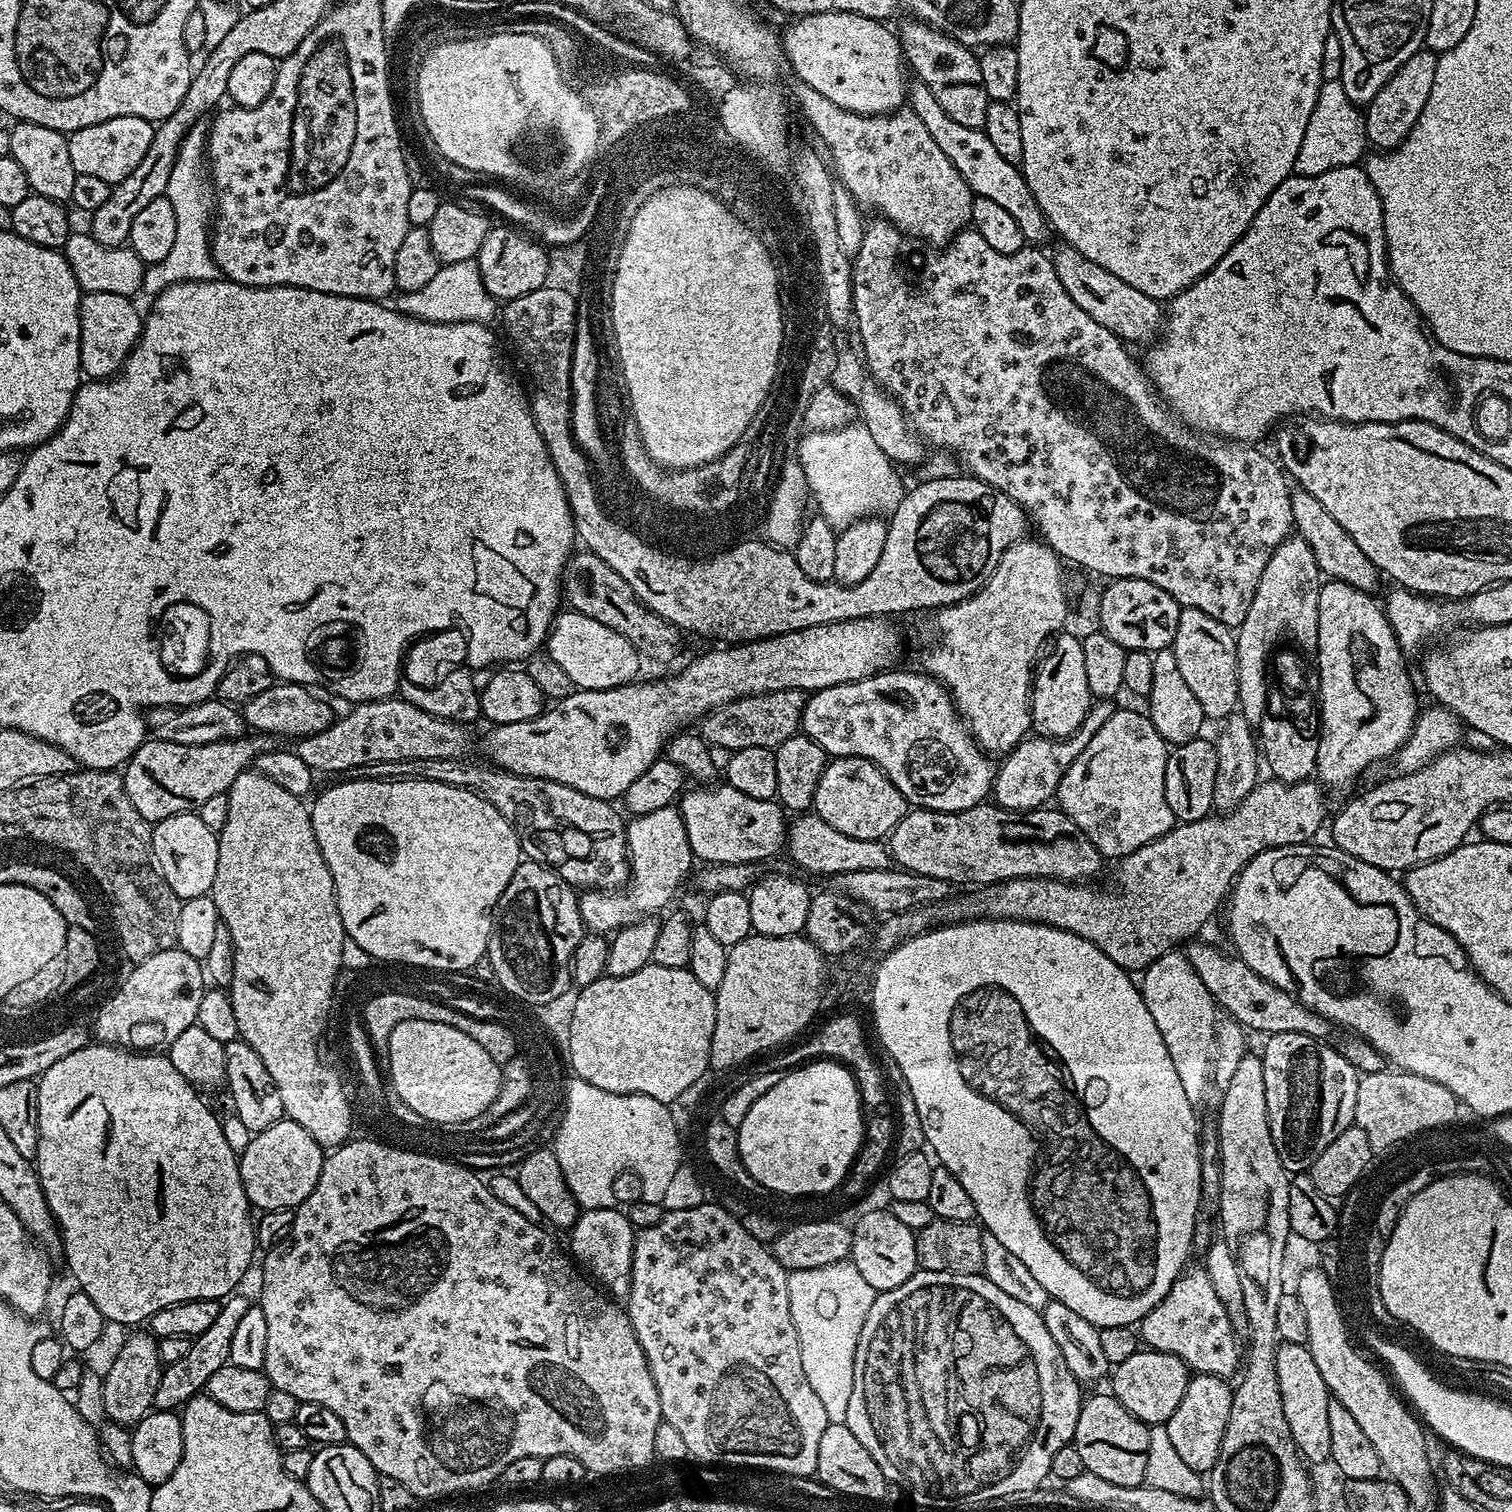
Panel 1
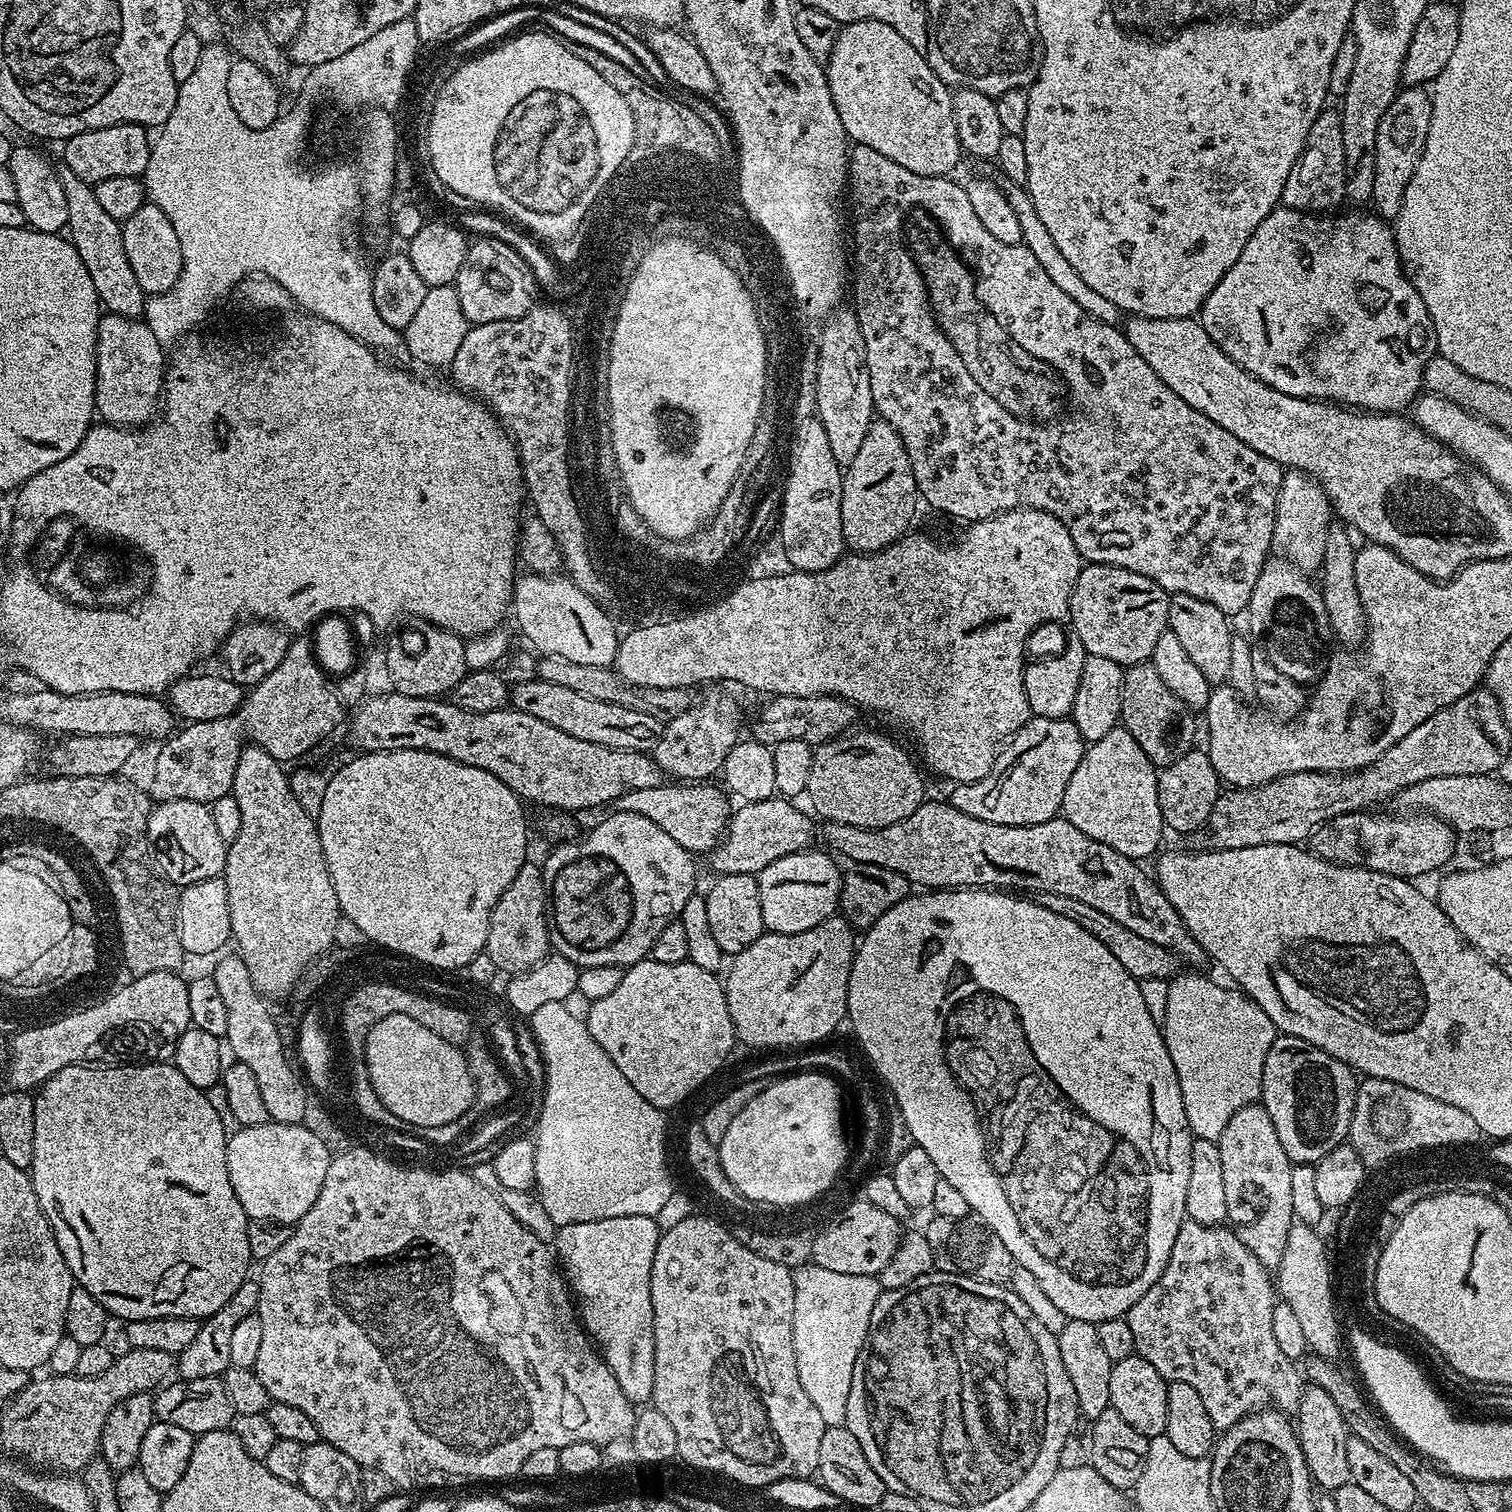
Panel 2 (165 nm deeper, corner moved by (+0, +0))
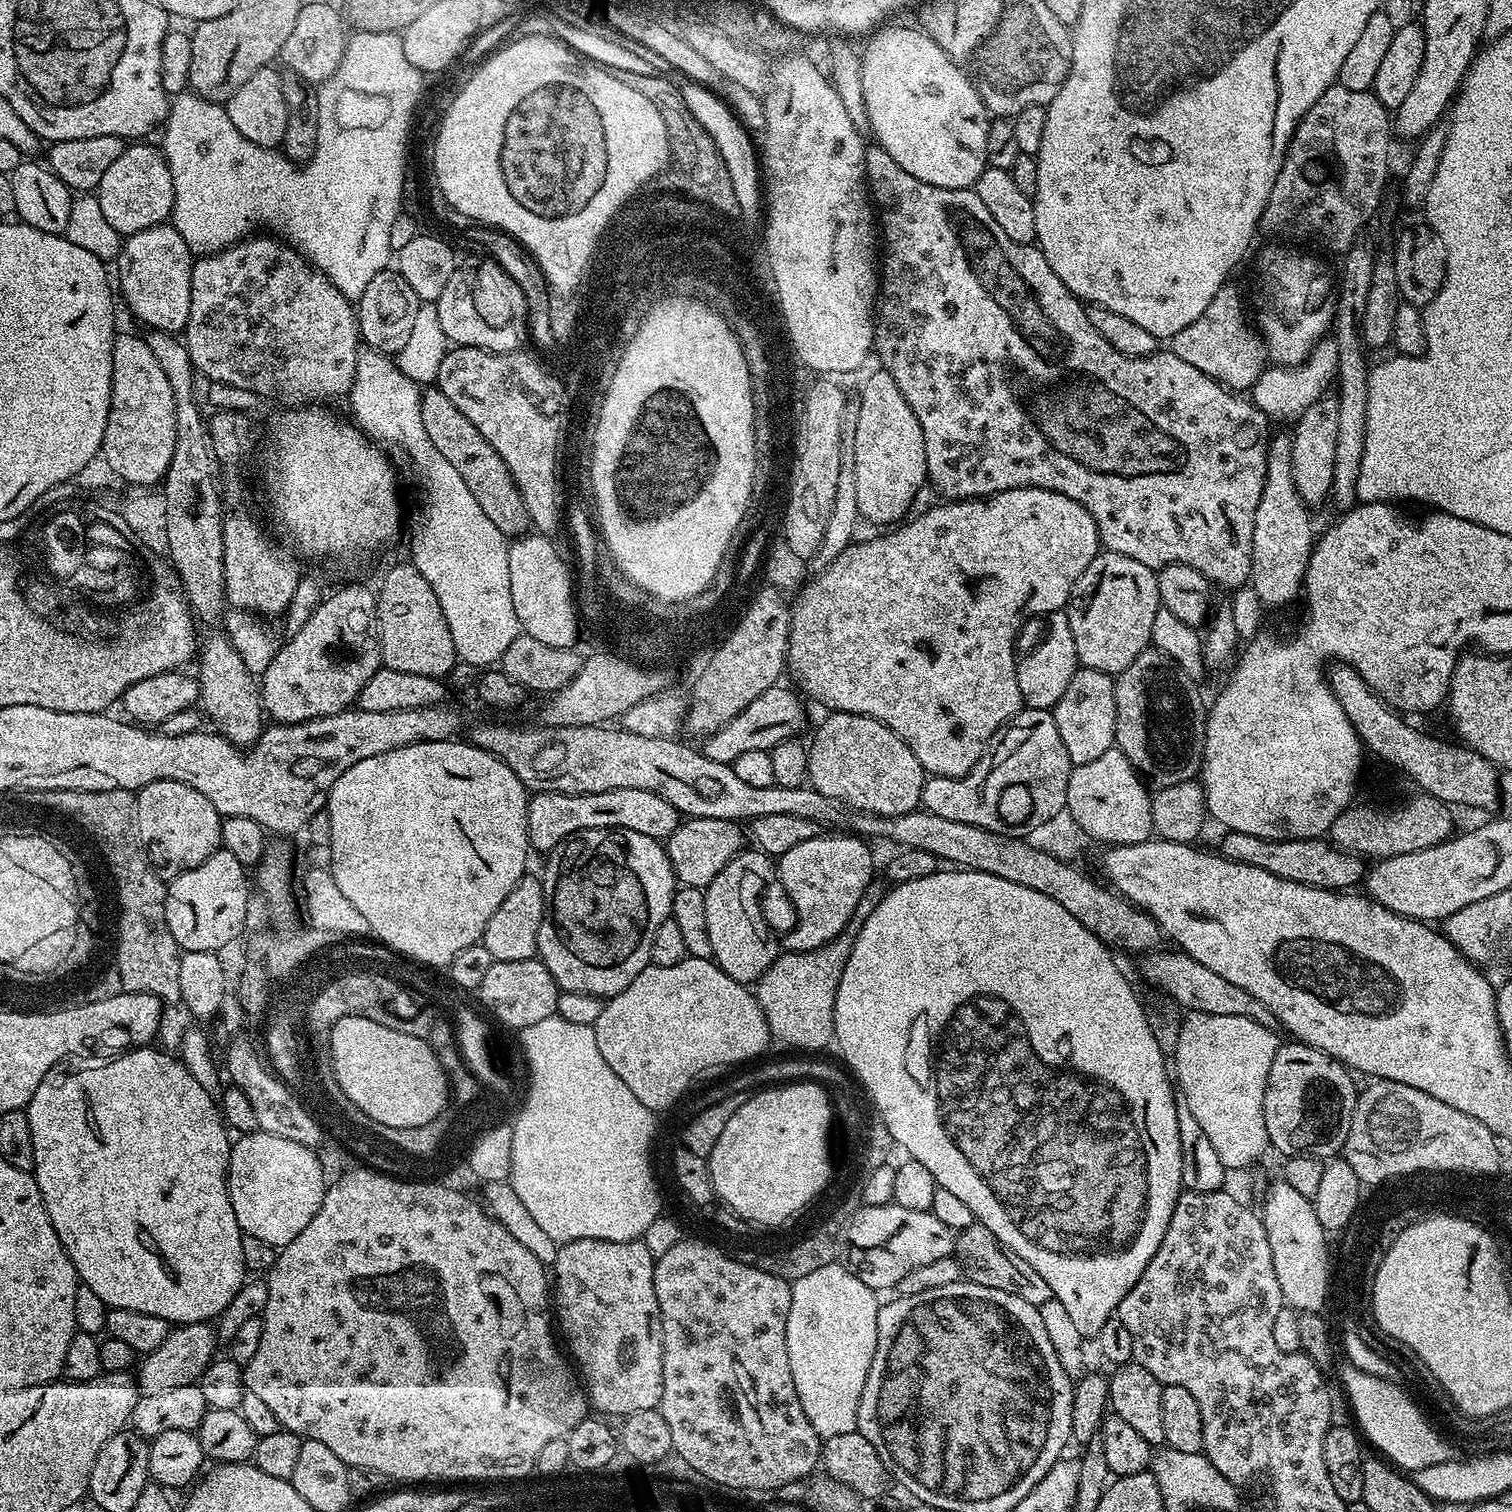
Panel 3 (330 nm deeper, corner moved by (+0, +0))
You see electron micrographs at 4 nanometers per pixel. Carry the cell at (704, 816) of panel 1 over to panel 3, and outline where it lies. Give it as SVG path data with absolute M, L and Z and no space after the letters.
M606 790L602 794L562 794L561 792L538 792L528 802L528 843L543 854L563 844L565 840L586 831L588 828L625 828L638 830L638 834L646 834L650 838L664 842L682 822L681 813L677 812L666 798L658 798L658 794L650 794L650 790Z

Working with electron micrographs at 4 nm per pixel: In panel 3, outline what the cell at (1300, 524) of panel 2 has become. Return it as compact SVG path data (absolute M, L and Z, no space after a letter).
M1327 394L1315 400L1295 421L1294 440L1290 442L1291 478L1298 495L1308 506L1326 500L1330 494L1338 432L1338 408L1337 395Z

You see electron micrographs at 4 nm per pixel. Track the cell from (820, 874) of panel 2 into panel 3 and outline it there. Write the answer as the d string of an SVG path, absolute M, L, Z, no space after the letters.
M821 834L810 842L786 850L778 857L778 880L796 911L796 928L782 936L789 953L808 952L821 947L843 932L854 914L858 898L874 877L872 852L859 835L827 836Z

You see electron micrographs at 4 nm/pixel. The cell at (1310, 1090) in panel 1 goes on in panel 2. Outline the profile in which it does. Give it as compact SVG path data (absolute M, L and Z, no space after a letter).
M1277 1035L1264 1059L1260 1095L1264 1108L1270 1114L1270 1122L1274 1122L1274 1130L1278 1130L1278 1142L1282 1142L1282 1150L1286 1150L1293 1164L1315 1164L1317 1160L1330 1154L1330 1150L1349 1139L1348 1128L1352 1124L1357 1083L1352 1069L1340 1060L1325 1052L1319 1052L1305 1040Z

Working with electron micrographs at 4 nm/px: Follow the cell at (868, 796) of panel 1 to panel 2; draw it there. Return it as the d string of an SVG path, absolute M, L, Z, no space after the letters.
M856 732L835 736L824 744L815 745L814 766L810 766L810 782L806 793L816 807L817 817L825 816L825 821L846 826L862 826L863 828L881 828L894 826L894 822L902 822L914 814L921 804L925 803L924 780L916 769L914 761L900 744L895 744L888 736L880 732Z

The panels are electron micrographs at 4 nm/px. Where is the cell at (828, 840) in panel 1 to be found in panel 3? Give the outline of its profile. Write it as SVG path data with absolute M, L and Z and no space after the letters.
M718 818L685 819L666 841L670 866L677 881L686 888L707 888L708 883L740 852L746 848L746 832L735 820Z

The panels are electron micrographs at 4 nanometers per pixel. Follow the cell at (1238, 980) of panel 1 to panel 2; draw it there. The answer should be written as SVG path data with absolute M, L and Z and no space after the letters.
M950 802L944 804L921 804L910 818L902 822L894 822L894 826L881 828L863 828L862 826L846 826L845 824L825 823L824 840L829 844L837 857L845 856L853 865L869 864L882 866L886 870L894 870L907 878L909 885L921 884L924 890L955 890L965 886L991 886L996 890L1020 890L1029 888L1032 894L1049 892L1050 894L1066 894L1066 898L1078 898L1078 902L1086 902L1094 906L1094 910L1102 910L1114 922L1122 922L1126 930L1134 930L1146 942L1154 942L1171 952L1173 956L1184 960L1185 965L1200 966L1206 957L1202 946L1190 934L1190 930L1182 922L1178 910L1170 904L1170 898L1151 875L1143 872L1137 861L1118 854L1118 850L1110 850L1102 842L1082 834L1078 826L1074 826L1063 818L1053 818L1041 824L1026 826L1002 826L994 822L986 822L974 818L970 814L962 814Z

